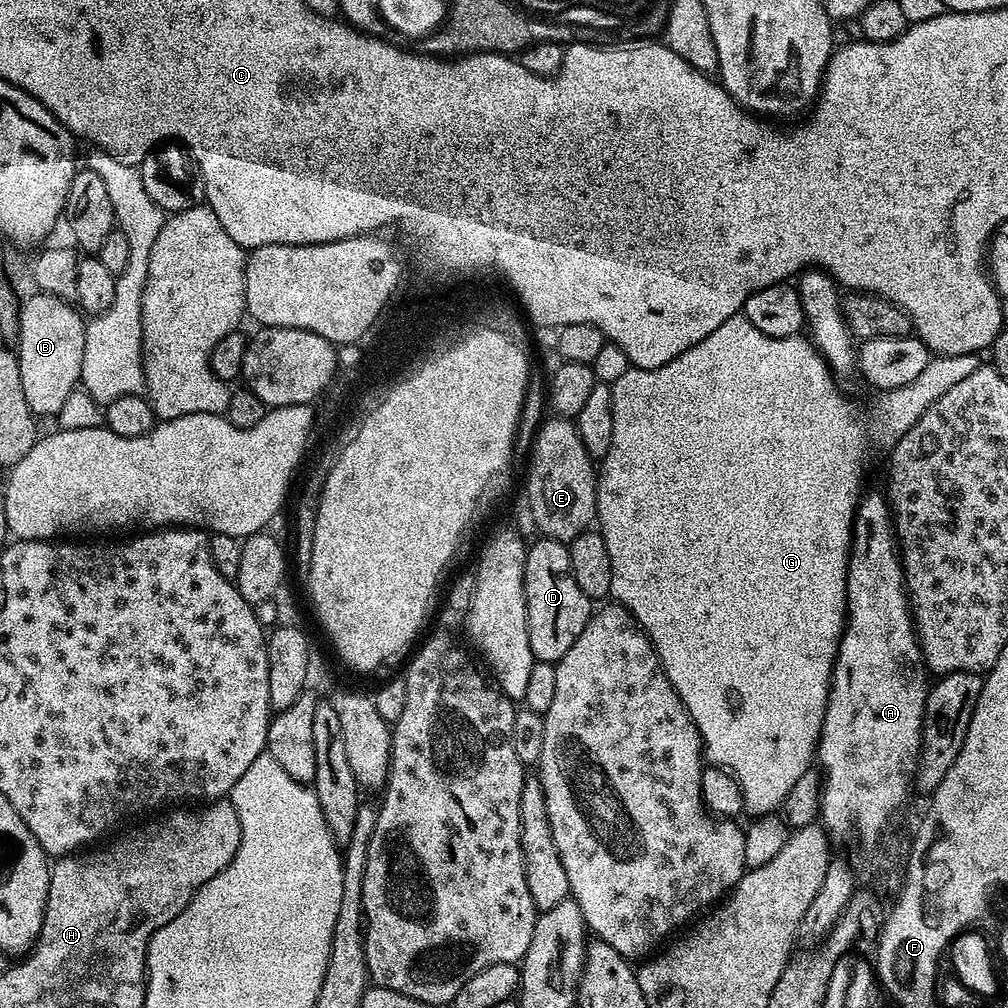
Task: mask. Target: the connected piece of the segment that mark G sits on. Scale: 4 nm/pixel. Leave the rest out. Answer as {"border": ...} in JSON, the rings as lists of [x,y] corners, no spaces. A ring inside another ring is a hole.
{"border":[[[742,314],[726,318],[726,322],[722,322],[722,326],[718,326],[718,330],[714,330],[714,334],[706,334],[706,338],[702,338],[702,342],[698,342],[687,348],[682,354],[678,354],[678,358],[666,362],[666,366],[657,368],[628,366],[625,369],[625,372],[610,384],[612,413],[614,414],[614,439],[610,441],[610,450],[604,455],[596,477],[595,523],[606,542],[606,550],[610,553],[610,570],[612,571],[610,596],[615,603],[625,608],[634,617],[636,623],[644,629],[648,641],[654,646],[656,657],[660,659],[660,665],[664,668],[666,678],[674,686],[678,698],[682,698],[694,726],[700,731],[700,741],[704,743],[705,761],[718,768],[727,768],[736,777],[742,790],[744,812],[747,815],[750,814],[749,817],[766,816],[775,813],[783,805],[784,799],[794,787],[794,782],[797,782],[802,774],[806,774],[814,764],[816,744],[820,740],[824,711],[828,705],[828,691],[832,685],[832,668],[836,664],[836,655],[840,649],[840,639],[844,636],[844,625],[848,615],[848,591],[846,590],[848,553],[852,550],[852,524],[856,521],[856,506],[862,499],[860,487],[864,484],[864,455],[868,452],[868,428],[864,425],[863,418],[856,416],[855,406],[840,393],[840,388],[836,385],[837,377],[807,335],[770,338],[770,334],[762,334],[762,330],[758,330],[758,326],[754,326],[754,322],[750,322]]]}

